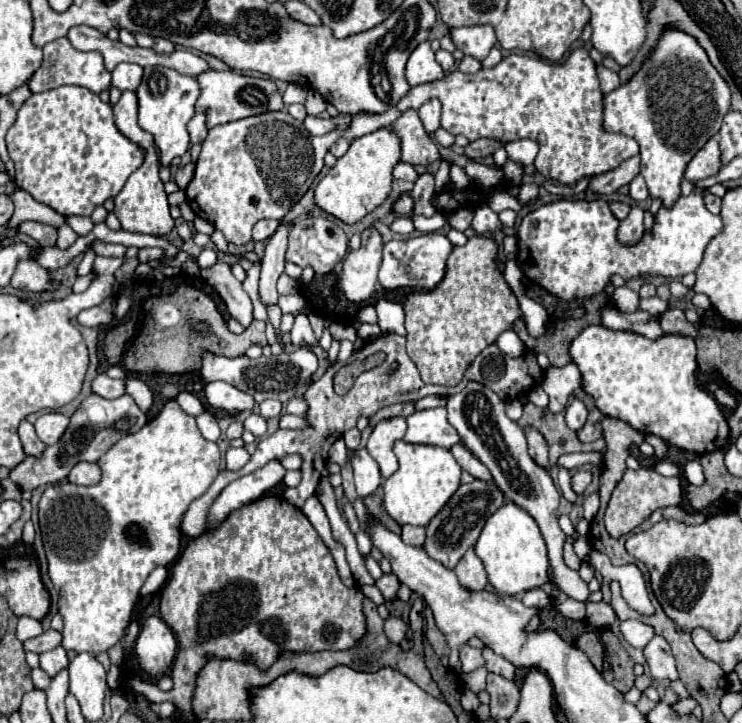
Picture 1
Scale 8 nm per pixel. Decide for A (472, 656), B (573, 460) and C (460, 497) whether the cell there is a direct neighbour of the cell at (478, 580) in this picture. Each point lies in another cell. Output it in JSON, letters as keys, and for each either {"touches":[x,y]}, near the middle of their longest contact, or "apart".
{"A":"apart","B":"apart","C":{"touches":[461,557]}}

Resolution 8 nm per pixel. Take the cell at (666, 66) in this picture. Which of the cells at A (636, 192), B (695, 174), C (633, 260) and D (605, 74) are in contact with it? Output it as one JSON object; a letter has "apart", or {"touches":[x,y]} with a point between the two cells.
{"A":{"touches":[645,184]},"B":{"touches":[695,154]},"C":{"touches":[673,205]},"D":{"touches":[613,90]}}

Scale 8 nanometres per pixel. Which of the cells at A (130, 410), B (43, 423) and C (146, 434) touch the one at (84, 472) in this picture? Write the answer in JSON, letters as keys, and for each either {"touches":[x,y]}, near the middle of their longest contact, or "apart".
{"A":{"touches":[76,464]},"B":"apart","C":{"touches":[89,485]}}

